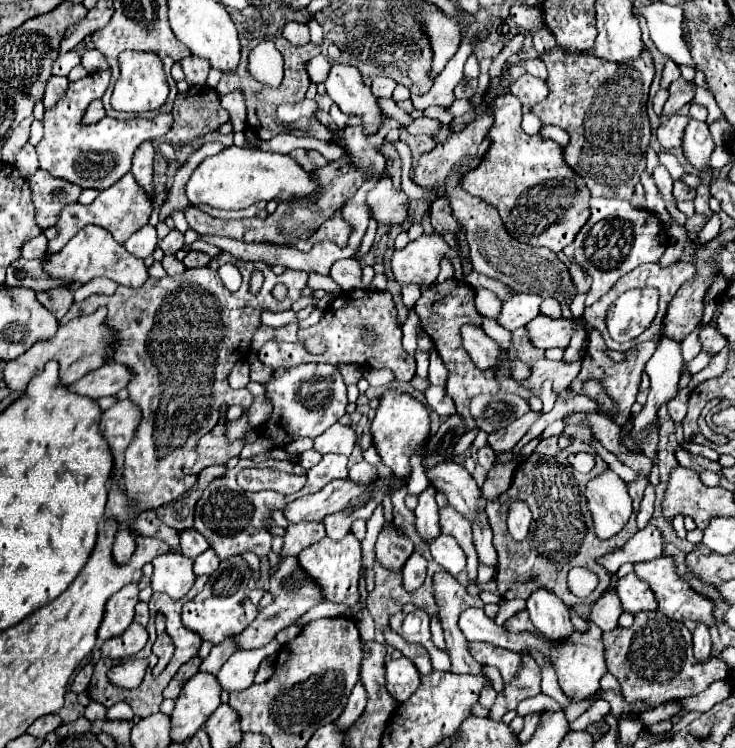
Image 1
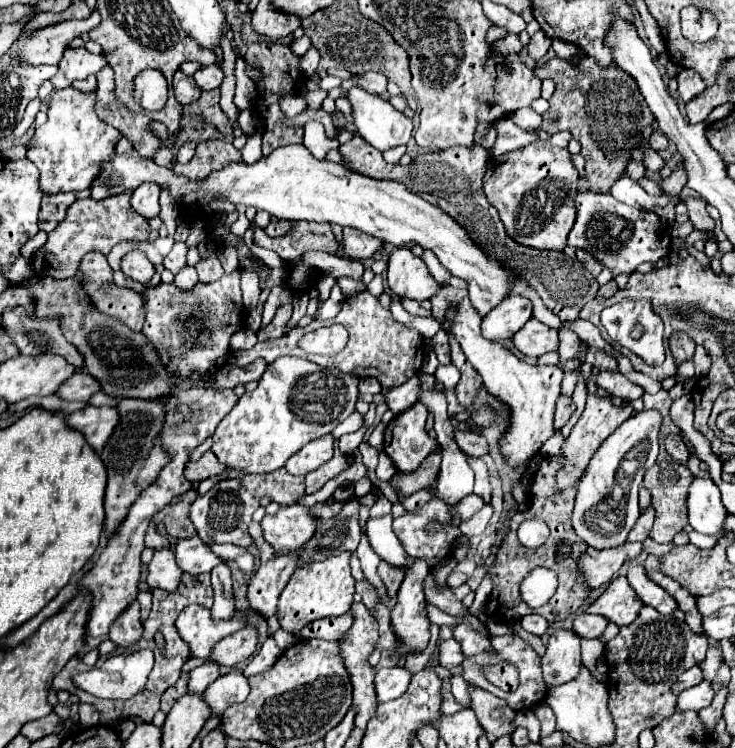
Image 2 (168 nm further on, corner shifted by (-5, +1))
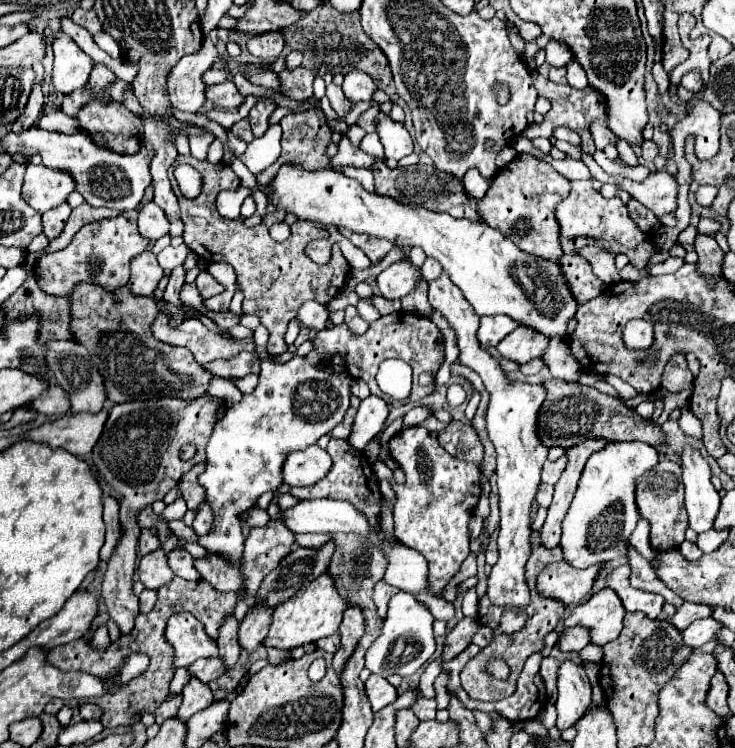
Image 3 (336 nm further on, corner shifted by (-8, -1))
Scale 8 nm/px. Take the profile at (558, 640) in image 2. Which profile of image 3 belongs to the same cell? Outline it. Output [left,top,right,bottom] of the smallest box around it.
[556,660,592,732]

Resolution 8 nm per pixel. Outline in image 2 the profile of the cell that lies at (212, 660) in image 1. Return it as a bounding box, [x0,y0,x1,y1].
[189,660,221,692]

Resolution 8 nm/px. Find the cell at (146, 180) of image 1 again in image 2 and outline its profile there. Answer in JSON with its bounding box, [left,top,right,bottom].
[131,182,161,218]

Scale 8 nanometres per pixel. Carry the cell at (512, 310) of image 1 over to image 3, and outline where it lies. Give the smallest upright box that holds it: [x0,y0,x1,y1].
[478,316,516,348]

